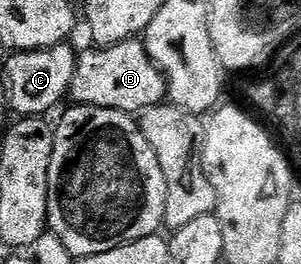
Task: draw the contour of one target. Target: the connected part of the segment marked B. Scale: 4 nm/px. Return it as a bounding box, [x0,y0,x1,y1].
[70,38,168,113]

